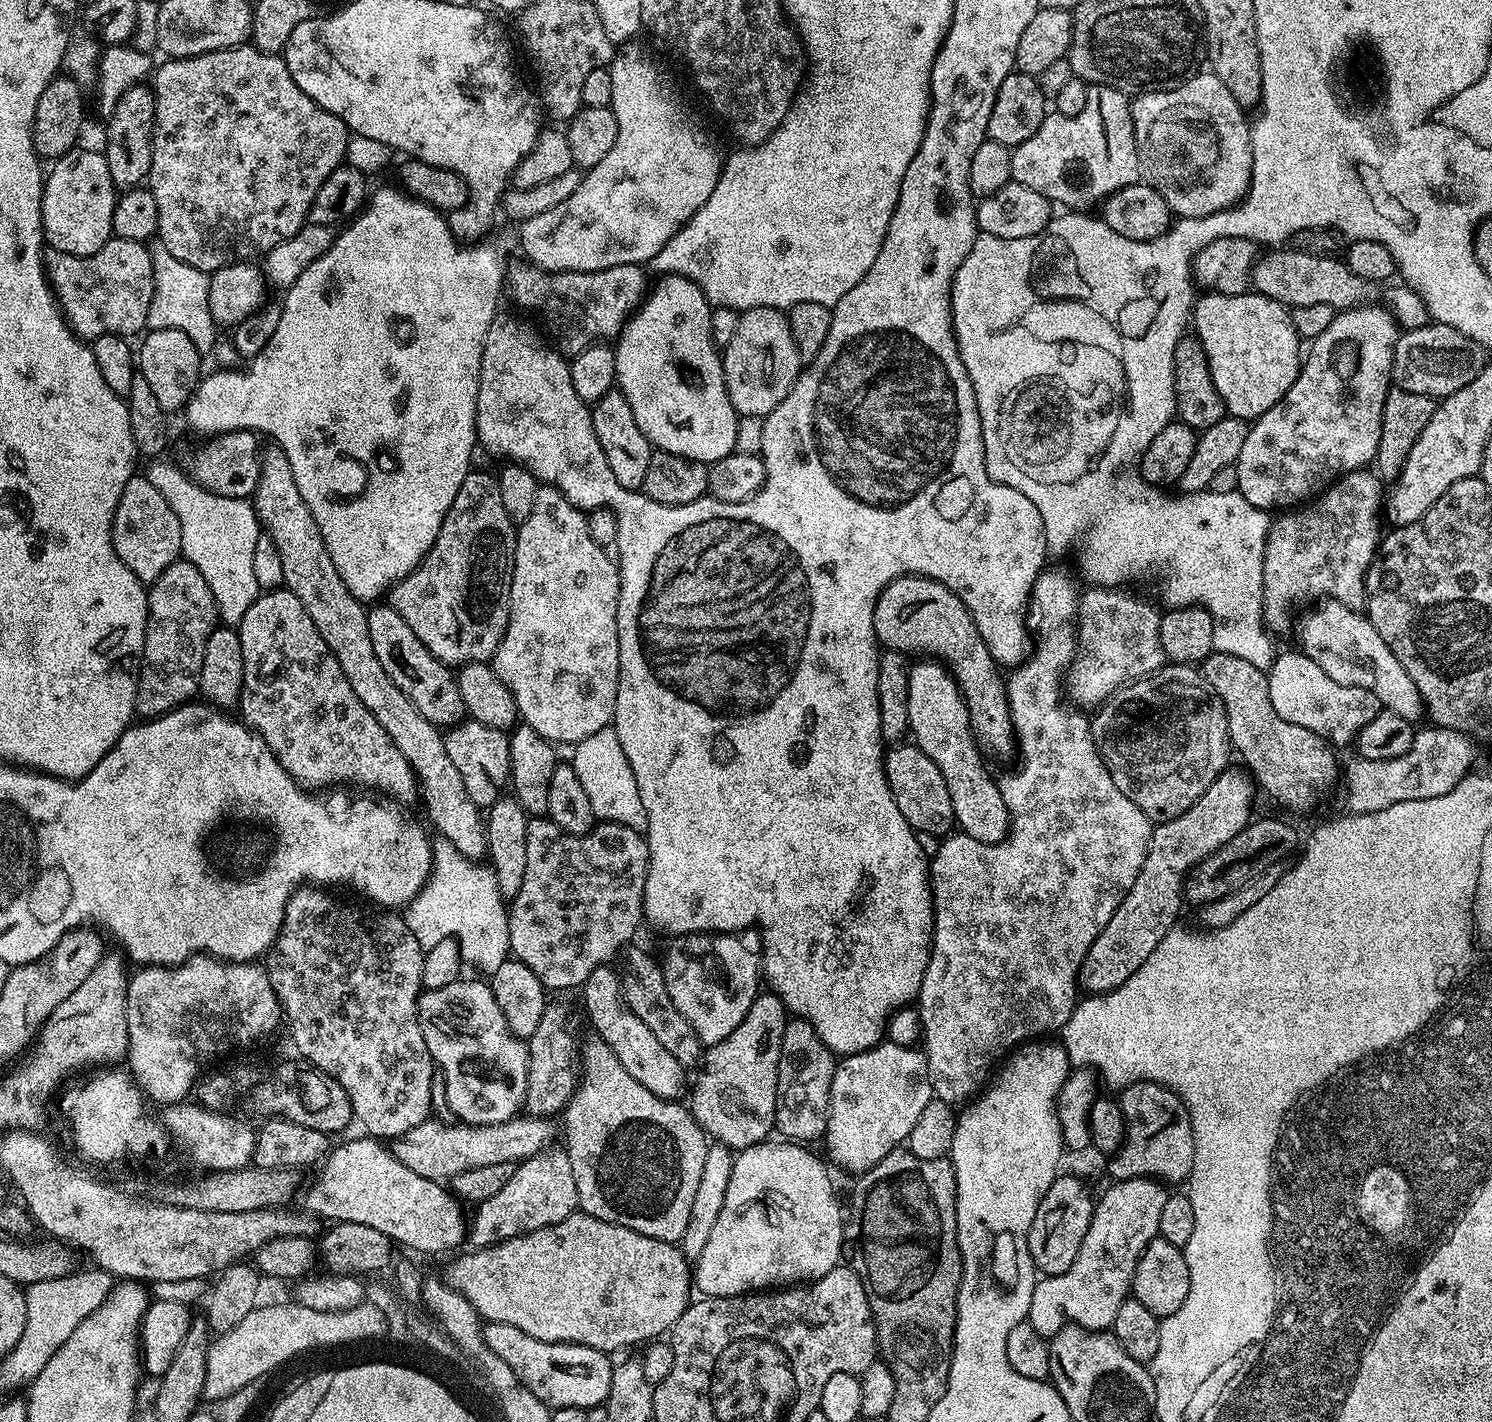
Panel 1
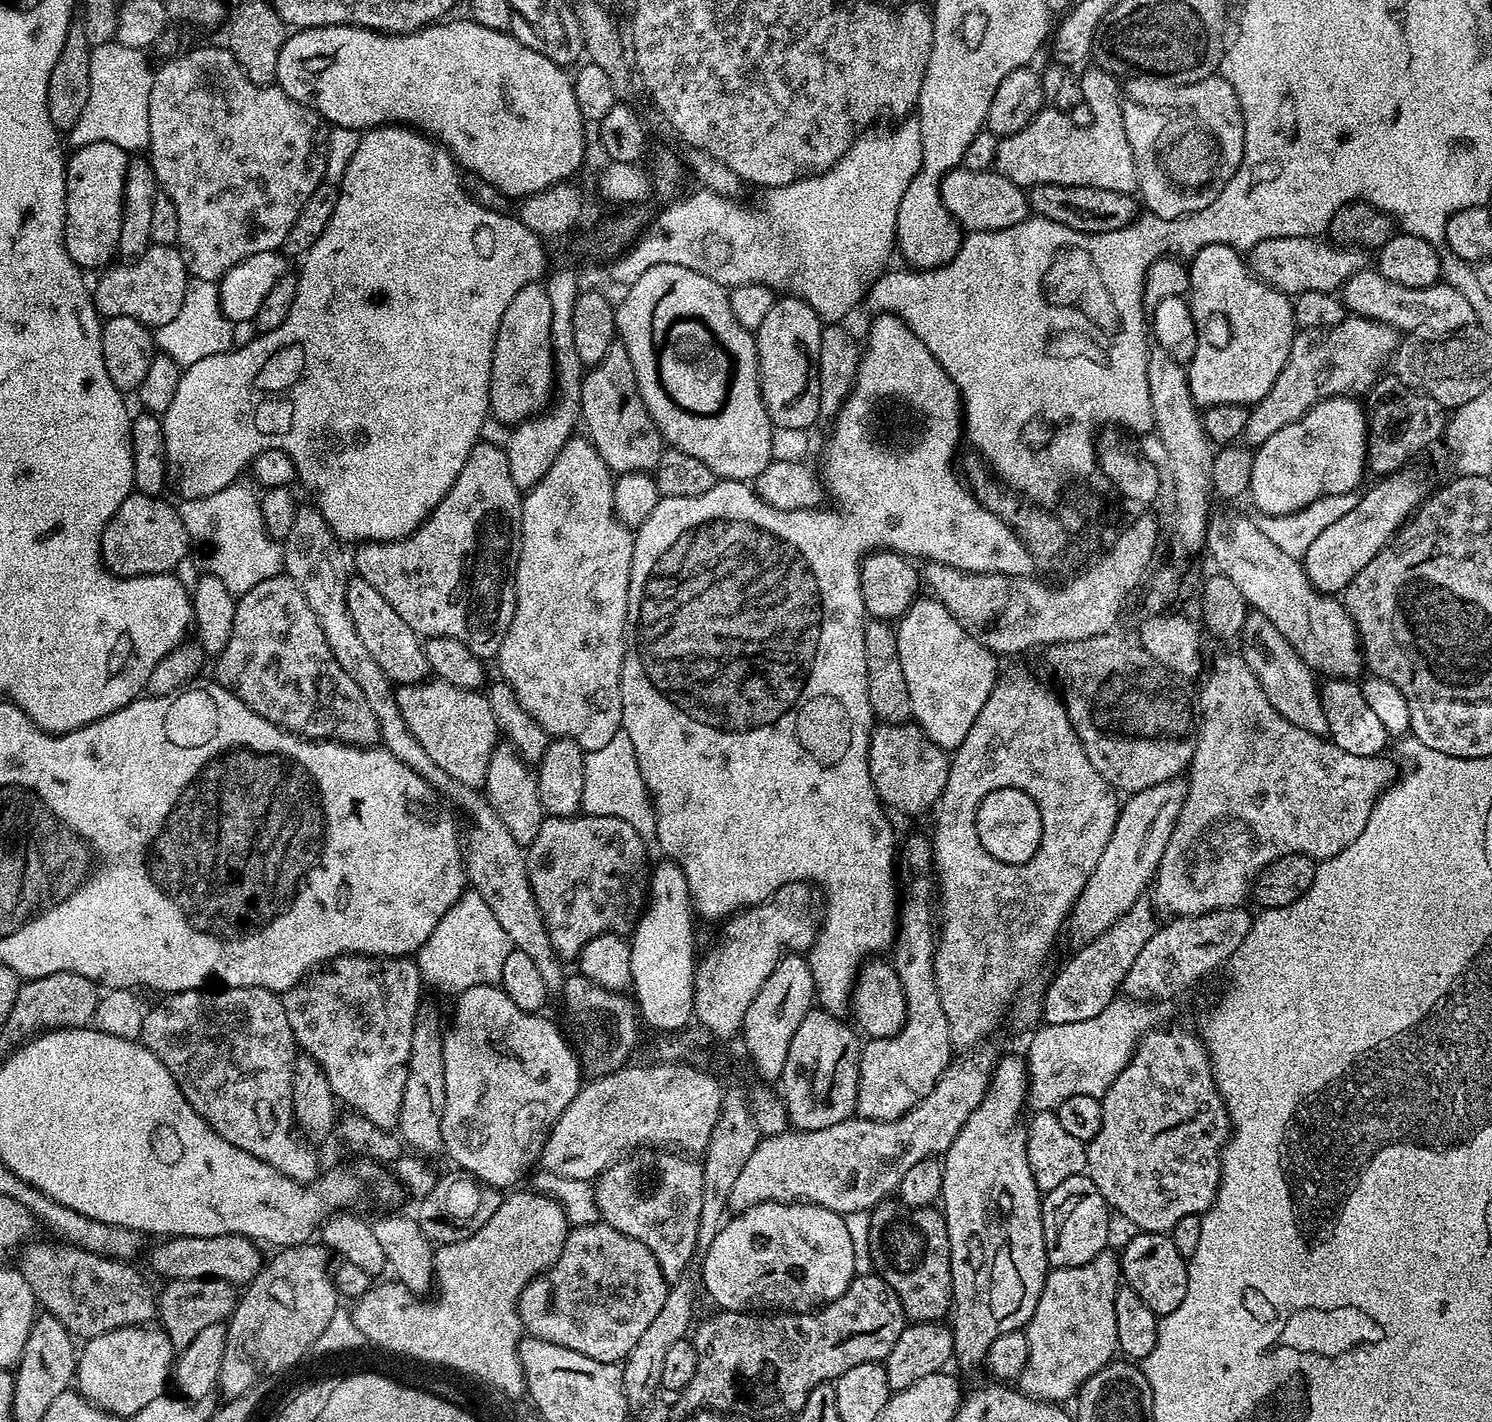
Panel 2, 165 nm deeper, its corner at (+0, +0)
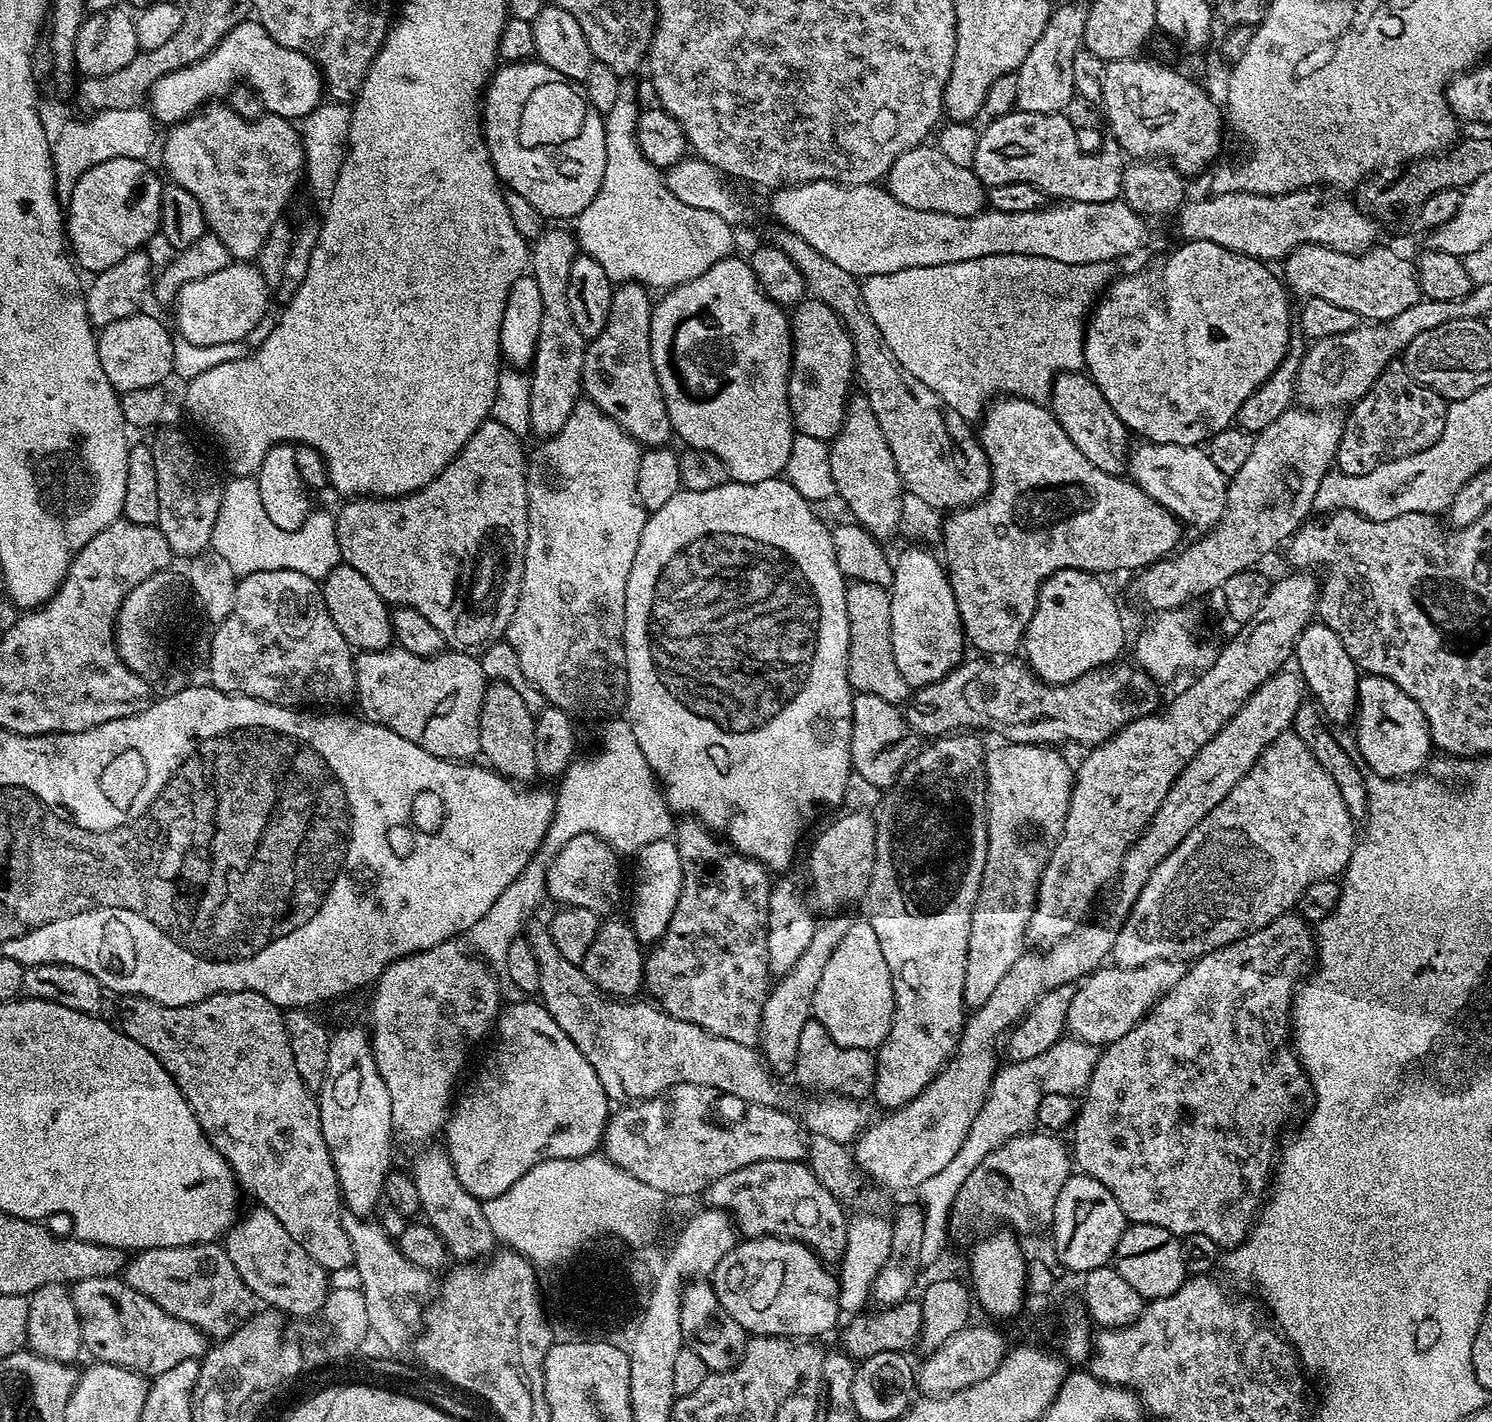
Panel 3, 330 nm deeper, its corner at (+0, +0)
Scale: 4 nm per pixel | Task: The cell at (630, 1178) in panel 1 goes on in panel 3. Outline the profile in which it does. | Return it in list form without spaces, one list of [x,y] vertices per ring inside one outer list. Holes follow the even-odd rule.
[[[697,1278],[685,1283],[680,1313],[685,1345],[692,1348],[694,1354],[702,1358],[702,1362],[706,1362],[709,1372],[728,1372],[740,1363],[750,1336],[722,1308],[717,1294],[707,1279]]]

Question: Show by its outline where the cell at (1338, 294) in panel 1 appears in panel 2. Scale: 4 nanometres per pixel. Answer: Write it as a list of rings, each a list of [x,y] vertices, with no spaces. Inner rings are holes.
[[[1365,270],[1355,272],[1345,282],[1342,299],[1345,309],[1351,315],[1377,320],[1395,328],[1400,334],[1447,336],[1450,332],[1457,332],[1476,324],[1474,306],[1470,306],[1470,301],[1463,296],[1462,290],[1443,282],[1421,288],[1398,286],[1398,282],[1382,278],[1382,274],[1378,271]]]

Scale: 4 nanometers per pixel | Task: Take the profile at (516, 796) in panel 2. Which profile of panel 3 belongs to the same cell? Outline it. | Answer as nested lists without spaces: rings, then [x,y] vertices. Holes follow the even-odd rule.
[[[492,682],[484,689],[484,701],[482,702],[482,714],[480,715],[480,756],[485,760],[487,767],[500,775],[511,778],[515,783],[524,784],[537,779],[538,773],[534,762],[534,726],[536,717],[526,710],[526,702],[514,690],[514,686],[503,682]]]

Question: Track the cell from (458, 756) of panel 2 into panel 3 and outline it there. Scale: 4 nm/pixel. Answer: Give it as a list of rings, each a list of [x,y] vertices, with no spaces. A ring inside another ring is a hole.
[[[389,646],[373,652],[362,652],[355,657],[356,698],[359,715],[371,724],[381,724],[394,730],[402,738],[422,746],[430,754],[443,760],[472,762],[480,756],[480,715],[486,681],[479,659],[470,652],[445,650],[437,656],[422,658],[410,650]]]

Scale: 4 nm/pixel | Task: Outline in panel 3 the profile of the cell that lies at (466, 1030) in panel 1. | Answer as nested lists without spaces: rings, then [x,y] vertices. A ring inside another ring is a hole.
[[[520,998],[517,1004],[512,1004],[509,1008],[508,1005],[501,1007],[500,1014],[494,1021],[495,1036],[496,1045],[493,1046],[492,1053],[485,1058],[480,1073],[465,1086],[464,1093],[462,1093],[462,1088],[459,1095],[455,1097],[448,1113],[446,1125],[446,1137],[448,1136],[446,1151],[458,1174],[458,1182],[462,1182],[462,1186],[466,1186],[466,1190],[470,1190],[470,1194],[474,1194],[481,1202],[490,1198],[498,1198],[498,1194],[506,1194],[506,1190],[510,1190],[510,1186],[514,1186],[514,1182],[518,1182],[518,1178],[522,1178],[522,1174],[526,1174],[531,1168],[542,1162],[593,1155],[601,1147],[604,1139],[604,1127],[607,1126],[610,1115],[610,1101],[608,1095],[602,1090],[602,1082],[598,1082],[598,1074],[594,1074],[594,1066],[590,1066],[590,1062],[586,1062],[586,1058],[582,1058],[582,1050],[578,1050],[578,1046],[574,1046],[574,1042],[570,1042],[566,1030],[562,1030],[562,1026],[558,1026],[558,1022],[554,1022],[554,1018],[544,1008],[543,1003],[532,998]]]

